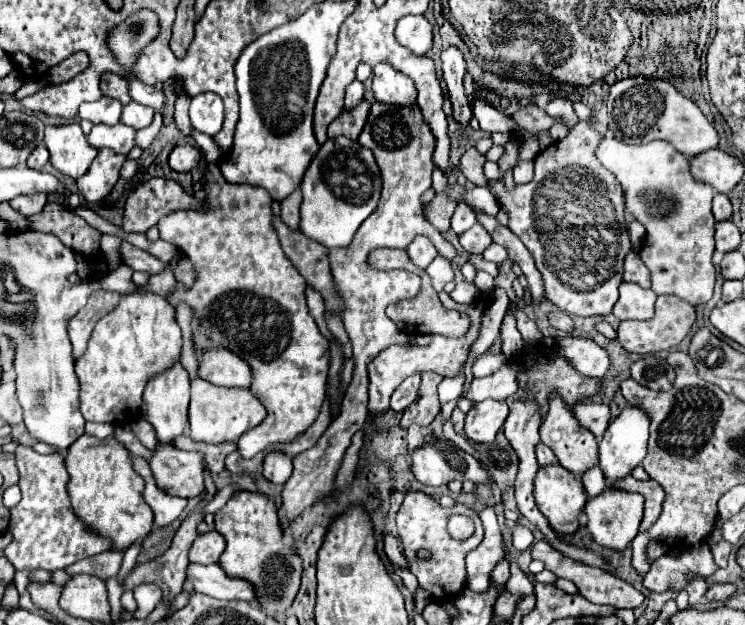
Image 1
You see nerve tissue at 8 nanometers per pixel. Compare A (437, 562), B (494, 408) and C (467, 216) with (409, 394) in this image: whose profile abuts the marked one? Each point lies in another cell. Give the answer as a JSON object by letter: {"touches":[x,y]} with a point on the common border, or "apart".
{"A":"apart","B":"apart","C":"apart"}

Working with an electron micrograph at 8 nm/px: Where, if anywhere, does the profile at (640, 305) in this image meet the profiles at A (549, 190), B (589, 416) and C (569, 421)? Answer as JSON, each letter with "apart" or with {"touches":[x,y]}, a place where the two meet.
{"A":{"touches":[618,296]},"B":"apart","C":"apart"}

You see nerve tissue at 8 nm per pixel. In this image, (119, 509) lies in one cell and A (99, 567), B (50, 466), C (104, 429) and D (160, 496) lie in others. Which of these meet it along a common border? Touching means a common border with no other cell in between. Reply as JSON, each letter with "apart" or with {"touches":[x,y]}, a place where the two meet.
{"A":{"touches":[116,550]},"B":{"touches":[73,510]},"C":{"touches":[97,437]},"D":{"touches":[143,489]}}

